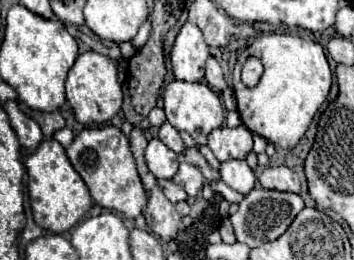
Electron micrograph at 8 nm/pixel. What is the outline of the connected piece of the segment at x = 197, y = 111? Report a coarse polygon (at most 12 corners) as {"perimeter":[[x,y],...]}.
{"perimeter":[[174,80],[164,110],[198,144],[222,126],[224,108],[206,82]]}

